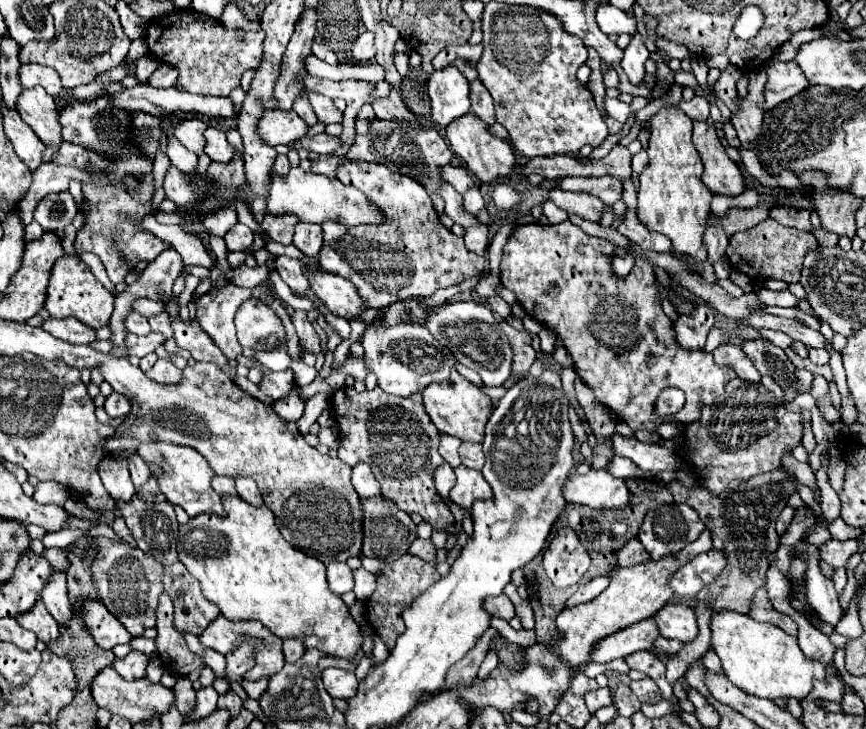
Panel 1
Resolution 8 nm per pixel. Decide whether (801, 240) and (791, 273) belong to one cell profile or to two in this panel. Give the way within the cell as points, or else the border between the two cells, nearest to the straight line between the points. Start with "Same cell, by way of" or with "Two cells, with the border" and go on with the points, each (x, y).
Same cell, by way of (792, 257)

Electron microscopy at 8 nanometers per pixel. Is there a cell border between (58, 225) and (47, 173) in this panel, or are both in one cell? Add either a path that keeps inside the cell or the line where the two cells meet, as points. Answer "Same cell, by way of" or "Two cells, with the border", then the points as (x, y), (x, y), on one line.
Two cells, with the border (34, 220), (35, 207), (43, 197), (49, 196), (52, 192), (68, 190)

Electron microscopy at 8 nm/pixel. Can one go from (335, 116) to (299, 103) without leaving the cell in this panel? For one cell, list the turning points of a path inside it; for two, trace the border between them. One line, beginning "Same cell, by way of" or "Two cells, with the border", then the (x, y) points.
Two cells, with the border (308, 92), (308, 98), (310, 99), (313, 111), (316, 113), (318, 121)

